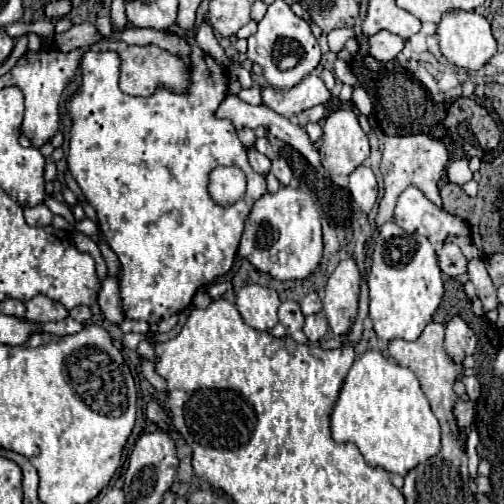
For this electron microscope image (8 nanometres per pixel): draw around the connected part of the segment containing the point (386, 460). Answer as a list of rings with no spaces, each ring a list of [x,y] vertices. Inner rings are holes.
[[[364,352],[358,356],[344,380],[344,386],[338,394],[338,400],[330,414],[330,430],[336,442],[352,442],[360,448],[362,456],[372,464],[380,466],[386,472],[396,472],[404,476],[410,468],[428,460],[440,450],[440,424],[430,410],[430,404],[420,388],[418,378],[412,370],[398,366],[396,362],[386,360],[380,352]]]

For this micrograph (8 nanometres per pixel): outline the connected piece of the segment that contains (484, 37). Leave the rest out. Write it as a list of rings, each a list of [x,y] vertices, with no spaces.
[[[450,10],[442,16],[438,24],[438,40],[442,54],[460,68],[466,70],[480,70],[494,54],[496,54],[496,40],[490,30],[490,22],[478,12],[464,12],[464,10]]]

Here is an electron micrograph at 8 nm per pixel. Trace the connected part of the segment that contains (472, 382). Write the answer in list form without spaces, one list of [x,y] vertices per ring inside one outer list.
[[[469,376],[471,378],[461,379],[466,388],[466,394],[471,401],[476,401],[481,394],[478,379],[475,376]]]

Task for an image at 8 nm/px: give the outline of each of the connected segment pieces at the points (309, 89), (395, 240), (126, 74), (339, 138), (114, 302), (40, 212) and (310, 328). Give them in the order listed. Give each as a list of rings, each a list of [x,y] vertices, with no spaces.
[[[308,74],[300,84],[296,84],[290,90],[280,90],[268,86],[262,90],[264,104],[278,112],[284,118],[290,118],[294,114],[300,114],[312,106],[324,104],[330,98],[328,88],[324,86],[322,78],[316,74]]]
[[[394,222],[384,224],[374,242],[368,286],[370,320],[378,338],[386,342],[398,338],[408,342],[418,340],[444,296],[442,272],[436,264],[434,246],[428,242],[428,238],[420,238],[420,234],[408,234]]]
[[[106,40],[106,42],[98,42],[96,46],[90,46],[92,50],[116,50],[122,58],[122,70],[120,70],[120,88],[126,94],[132,96],[148,96],[152,94],[152,90],[156,90],[156,86],[168,86],[172,90],[184,90],[188,84],[188,70],[186,64],[176,56],[170,54],[154,44],[148,46],[128,46],[124,42],[116,42],[116,40]]]
[[[350,108],[336,110],[326,118],[322,148],[324,168],[331,182],[341,188],[348,187],[350,172],[370,154],[368,136]]]
[[[107,276],[101,282],[101,289],[98,294],[98,306],[104,314],[104,318],[112,324],[119,325],[123,321],[123,314],[120,304],[120,296],[118,296],[118,280],[116,277]]]
[[[44,204],[24,208],[24,218],[26,218],[28,226],[48,226],[52,222],[52,216],[54,214]]]
[[[312,314],[306,316],[306,324],[304,324],[304,334],[308,336],[308,340],[312,344],[316,344],[320,338],[324,338],[324,334],[328,332],[328,322],[322,314]]]

